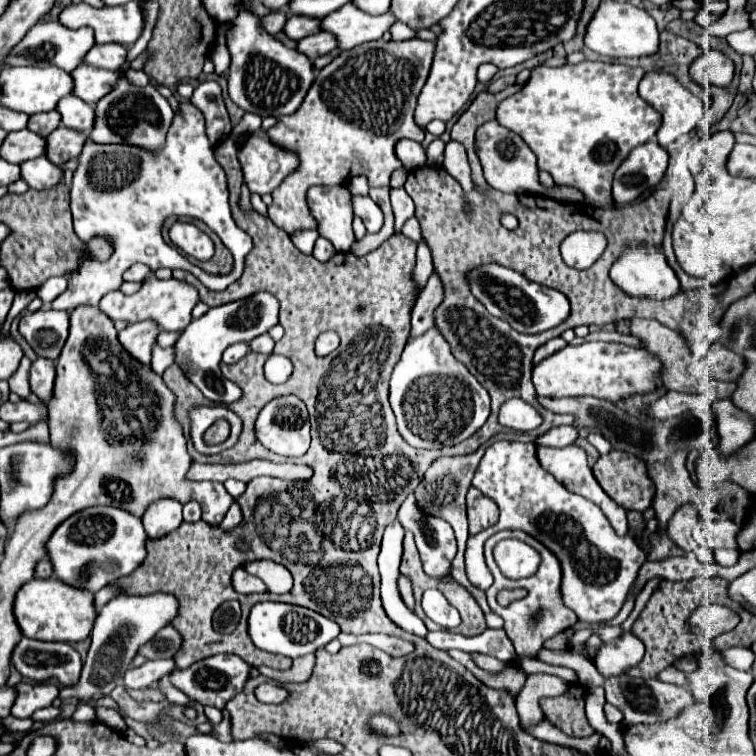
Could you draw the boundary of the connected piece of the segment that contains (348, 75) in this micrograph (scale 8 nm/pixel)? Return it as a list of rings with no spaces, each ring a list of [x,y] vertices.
[[[380,38],[376,42],[364,42],[352,50],[340,52],[328,66],[324,66],[316,74],[316,80],[308,90],[300,110],[296,110],[296,114],[276,118],[278,122],[268,130],[270,142],[276,142],[276,146],[284,146],[284,150],[296,150],[296,156],[300,156],[300,166],[292,174],[288,174],[288,178],[284,178],[284,184],[280,184],[272,192],[268,214],[276,226],[286,230],[288,234],[296,230],[316,228],[316,220],[310,216],[306,206],[306,190],[314,184],[344,184],[350,176],[364,174],[372,188],[388,186],[390,174],[402,166],[402,162],[394,154],[396,140],[424,140],[424,130],[414,122],[414,108],[416,96],[420,94],[428,78],[432,56],[432,40],[410,38],[402,42],[384,42]]]

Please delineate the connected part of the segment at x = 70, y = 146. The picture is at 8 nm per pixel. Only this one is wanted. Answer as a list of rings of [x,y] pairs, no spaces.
[[[58,126],[52,134],[46,136],[48,142],[48,150],[44,152],[44,156],[50,162],[56,162],[56,166],[62,166],[64,162],[68,162],[70,158],[76,158],[84,146],[88,138],[82,132]]]

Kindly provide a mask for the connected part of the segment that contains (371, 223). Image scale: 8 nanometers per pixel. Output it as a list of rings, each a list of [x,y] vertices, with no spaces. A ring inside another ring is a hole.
[[[352,196],[352,210],[354,216],[362,218],[368,232],[378,232],[382,228],[384,222],[382,210],[378,208],[376,202],[372,202],[370,196]]]

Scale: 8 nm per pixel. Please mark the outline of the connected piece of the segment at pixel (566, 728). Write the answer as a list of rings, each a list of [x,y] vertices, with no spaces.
[[[570,684],[570,690],[556,698],[540,700],[542,712],[550,724],[560,728],[568,736],[590,736],[592,726],[588,724],[584,711],[586,692],[580,684]]]

